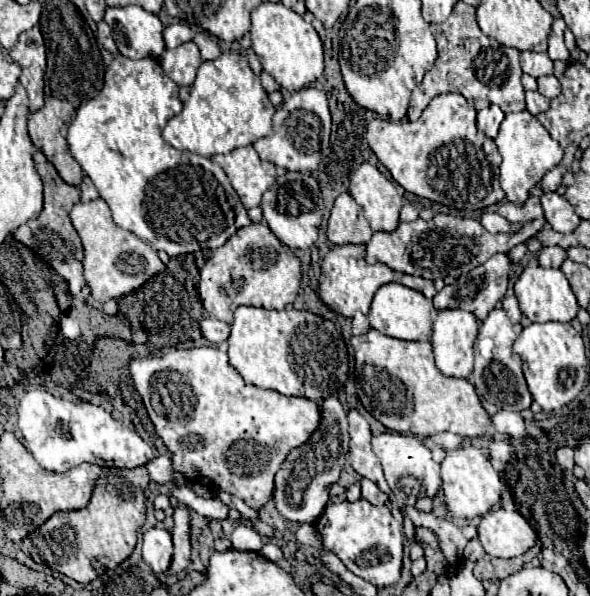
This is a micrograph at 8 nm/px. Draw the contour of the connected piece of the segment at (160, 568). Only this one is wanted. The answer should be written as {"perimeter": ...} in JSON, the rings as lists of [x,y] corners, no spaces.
{"perimeter":[[[149,528],[143,534],[143,560],[155,574],[169,570],[173,554],[171,534],[165,528]]]}

